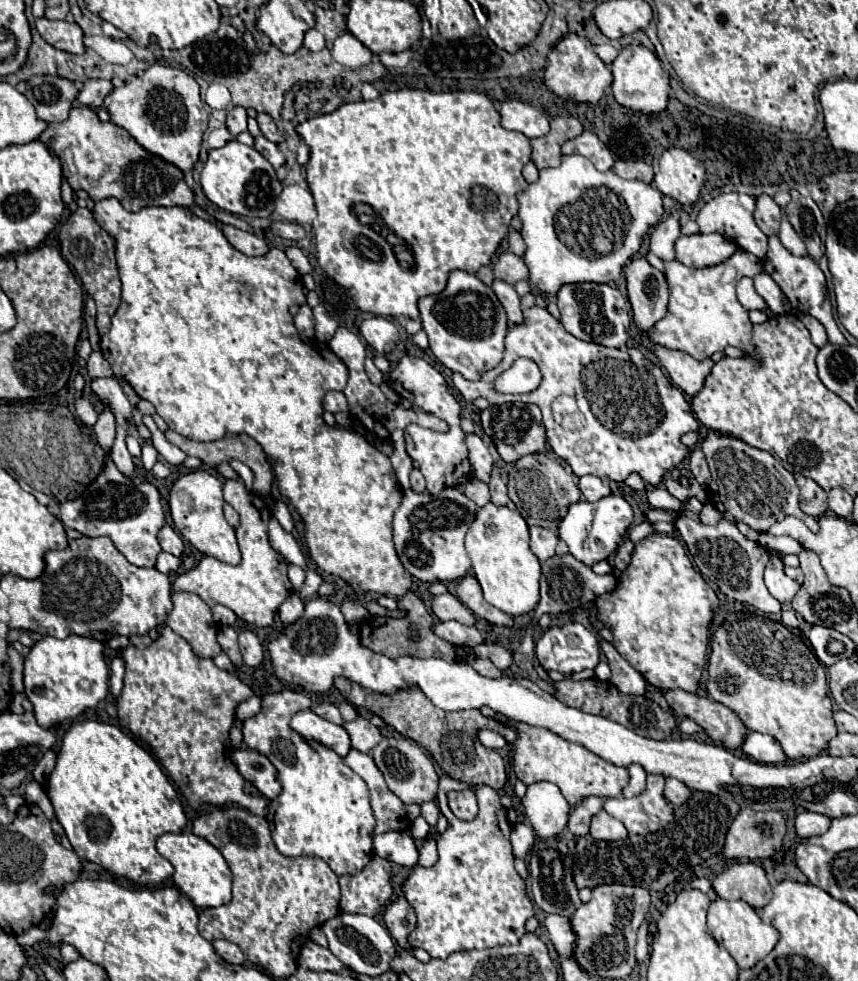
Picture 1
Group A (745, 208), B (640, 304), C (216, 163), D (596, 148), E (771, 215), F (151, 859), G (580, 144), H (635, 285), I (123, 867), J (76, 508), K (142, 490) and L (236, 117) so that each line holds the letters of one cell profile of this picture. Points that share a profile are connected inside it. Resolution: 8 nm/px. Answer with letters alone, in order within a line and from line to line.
A
B H
C
D G
E
F I
J K
L

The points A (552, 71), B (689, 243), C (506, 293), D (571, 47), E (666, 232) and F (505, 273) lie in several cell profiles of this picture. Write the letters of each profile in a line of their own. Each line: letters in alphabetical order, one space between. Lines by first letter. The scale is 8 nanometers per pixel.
A D
B
C
E
F

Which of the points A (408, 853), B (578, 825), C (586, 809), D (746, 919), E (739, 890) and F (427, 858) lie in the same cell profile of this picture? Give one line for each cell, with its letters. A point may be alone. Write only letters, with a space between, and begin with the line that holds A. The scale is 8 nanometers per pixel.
A
B C
D
E
F

